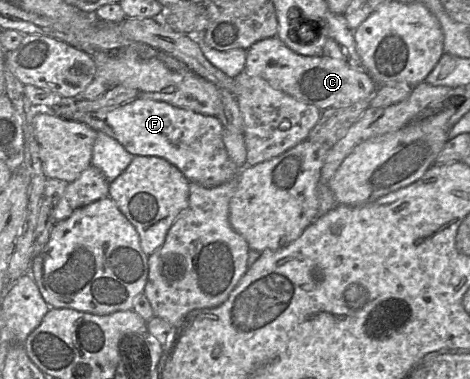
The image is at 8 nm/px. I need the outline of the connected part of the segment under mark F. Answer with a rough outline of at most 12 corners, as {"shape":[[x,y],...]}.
{"shape":[[136,98],[72,120],[135,156],[168,160],[190,182],[240,171],[224,126],[162,101]]}

